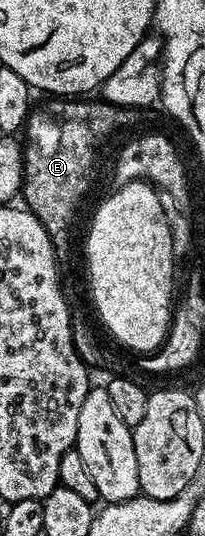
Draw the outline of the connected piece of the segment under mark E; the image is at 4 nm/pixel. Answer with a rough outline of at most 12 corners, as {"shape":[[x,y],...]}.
{"shape":[[49,98],[23,136],[24,207],[65,243],[97,147],[138,116]]}

